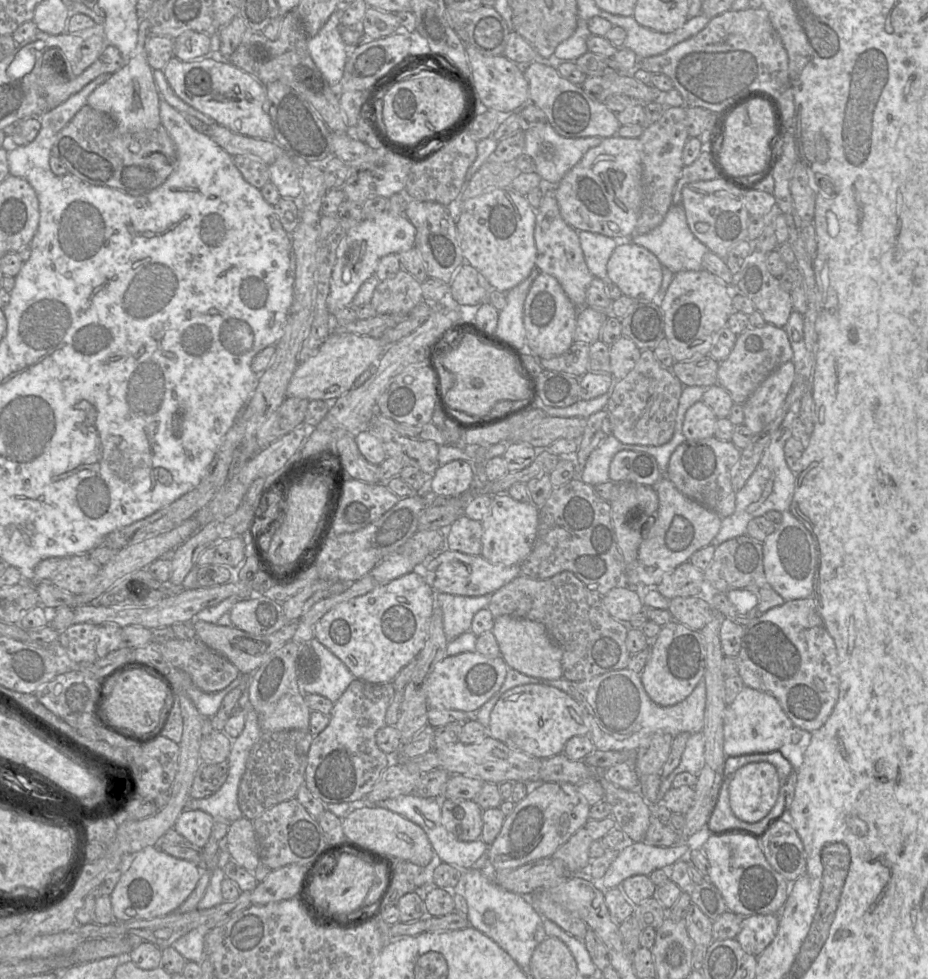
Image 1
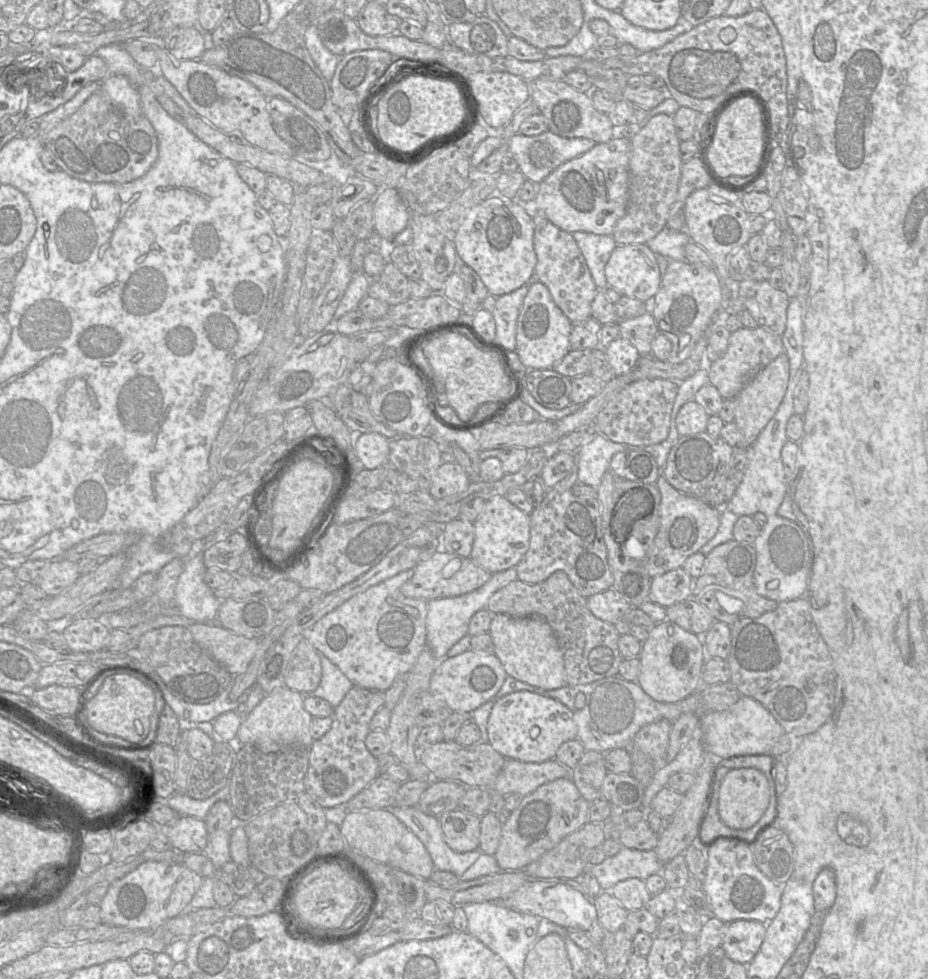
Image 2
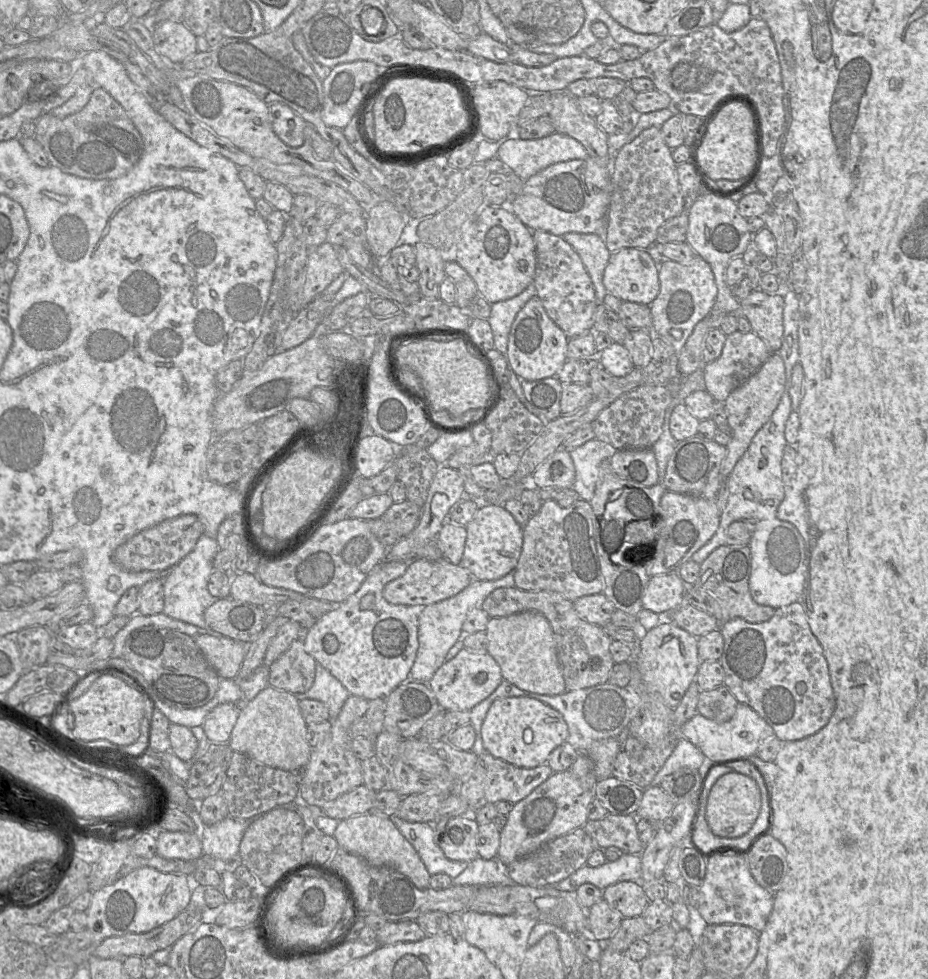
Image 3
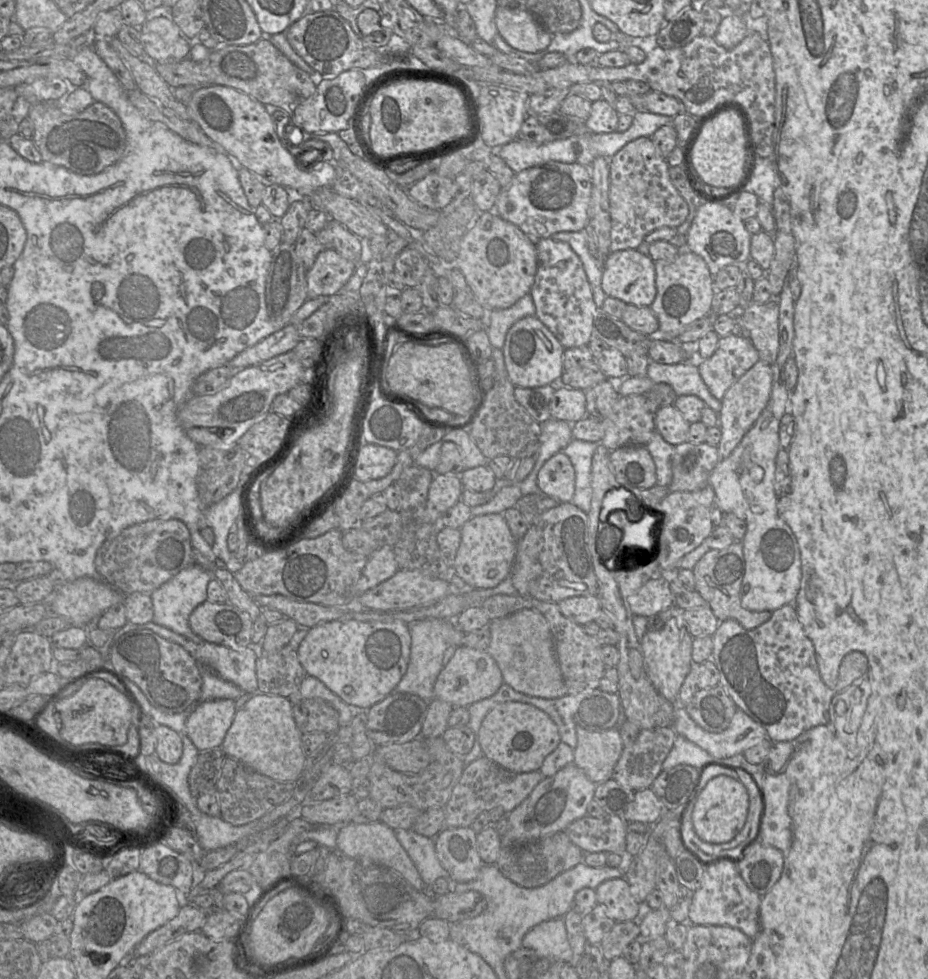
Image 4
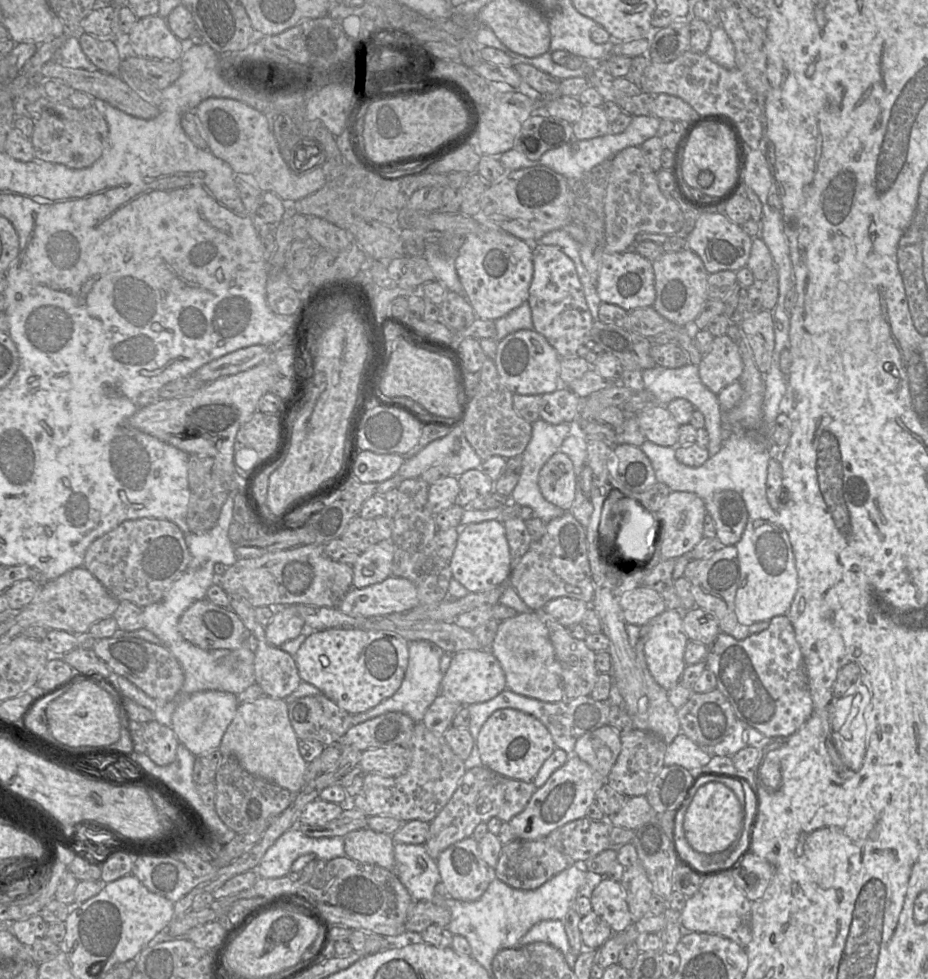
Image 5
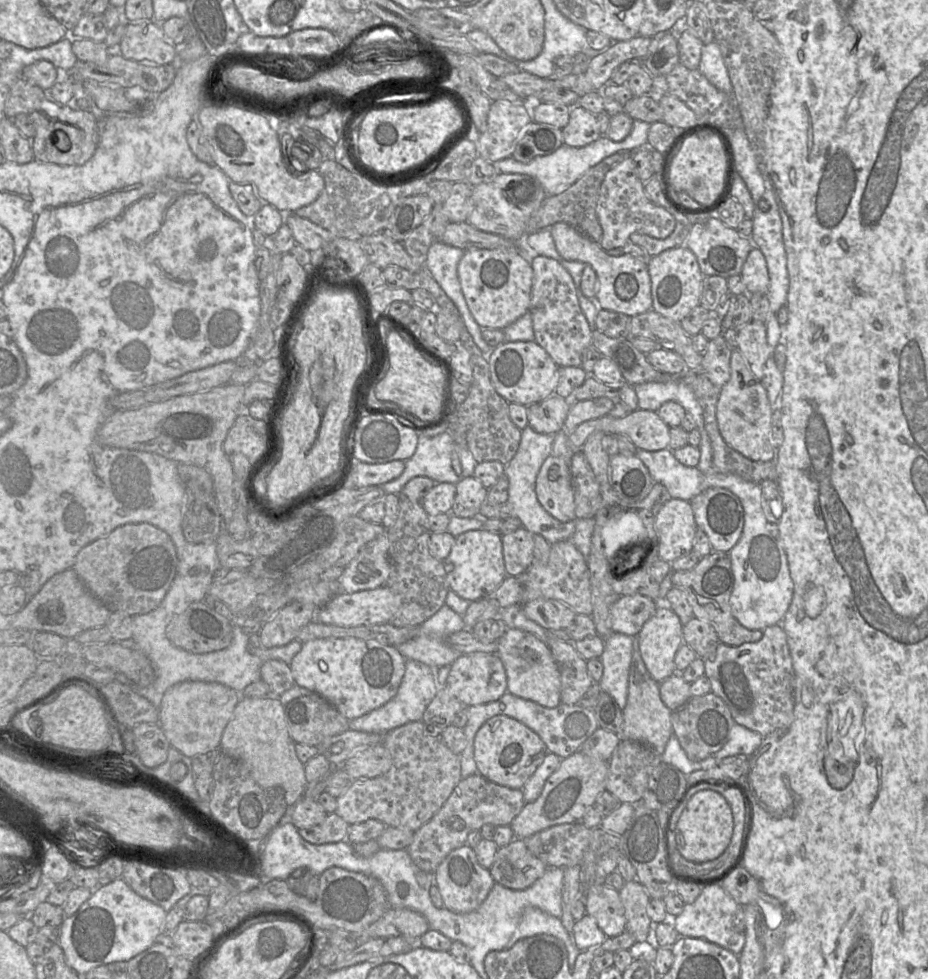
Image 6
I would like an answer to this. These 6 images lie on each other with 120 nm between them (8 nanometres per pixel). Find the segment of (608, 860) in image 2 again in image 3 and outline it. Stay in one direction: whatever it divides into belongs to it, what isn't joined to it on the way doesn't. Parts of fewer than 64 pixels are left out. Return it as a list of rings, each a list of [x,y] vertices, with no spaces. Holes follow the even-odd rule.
[[[623,853],[617,860],[606,861],[598,867],[586,864],[567,878],[550,886],[562,891],[576,891],[580,885],[590,883],[604,890],[617,882],[640,880],[641,876],[640,855]]]

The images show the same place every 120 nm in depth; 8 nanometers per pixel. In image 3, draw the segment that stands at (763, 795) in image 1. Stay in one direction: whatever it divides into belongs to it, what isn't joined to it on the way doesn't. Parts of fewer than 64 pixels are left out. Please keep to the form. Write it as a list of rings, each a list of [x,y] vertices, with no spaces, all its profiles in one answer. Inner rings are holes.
[[[732,771],[719,777],[712,786],[706,805],[706,821],[712,833],[723,838],[742,836],[750,830],[761,807],[761,794],[756,782]]]

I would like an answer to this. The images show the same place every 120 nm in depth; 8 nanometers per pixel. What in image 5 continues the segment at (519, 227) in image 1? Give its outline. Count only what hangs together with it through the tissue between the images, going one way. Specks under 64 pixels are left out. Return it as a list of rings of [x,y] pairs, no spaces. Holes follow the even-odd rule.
[[[482,223],[477,231],[466,235],[455,268],[476,317],[495,321],[528,301],[534,274],[532,244],[505,232],[495,223]]]

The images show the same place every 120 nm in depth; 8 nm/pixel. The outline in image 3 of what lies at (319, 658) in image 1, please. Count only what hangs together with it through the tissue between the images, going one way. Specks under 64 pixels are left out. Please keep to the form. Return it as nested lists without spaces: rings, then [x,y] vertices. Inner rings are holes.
[[[316,662],[315,680],[305,693],[294,694],[300,700],[313,699],[325,704],[329,710],[329,721],[333,721],[350,696],[348,690],[328,670]]]

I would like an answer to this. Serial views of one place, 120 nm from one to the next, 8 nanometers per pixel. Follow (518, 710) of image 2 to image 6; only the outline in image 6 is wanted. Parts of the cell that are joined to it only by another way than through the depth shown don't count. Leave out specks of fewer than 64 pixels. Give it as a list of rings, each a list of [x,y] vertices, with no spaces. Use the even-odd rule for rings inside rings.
[[[506,715],[487,720],[474,738],[474,760],[478,773],[493,783],[512,789],[522,789],[548,752],[537,733]]]

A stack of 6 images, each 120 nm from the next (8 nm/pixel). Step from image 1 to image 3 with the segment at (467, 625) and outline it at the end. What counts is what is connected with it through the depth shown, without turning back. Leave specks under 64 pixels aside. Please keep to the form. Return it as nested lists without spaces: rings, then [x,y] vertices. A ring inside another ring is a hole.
[[[513,573],[493,581],[473,580],[469,586],[457,595],[420,609],[418,615],[419,647],[409,679],[428,684],[435,672],[446,662],[445,658],[449,650],[463,637],[462,625],[467,615],[474,609],[481,609],[485,599],[494,590],[511,587],[515,587]]]

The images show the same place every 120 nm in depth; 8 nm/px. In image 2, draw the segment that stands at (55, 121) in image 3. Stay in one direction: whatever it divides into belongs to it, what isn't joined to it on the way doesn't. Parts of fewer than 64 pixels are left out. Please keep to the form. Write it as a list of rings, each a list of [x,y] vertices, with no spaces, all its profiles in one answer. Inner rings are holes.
[[[99,88],[71,116],[54,127],[45,138],[59,170],[90,183],[124,185],[134,182],[158,159],[158,139],[151,123],[143,116],[129,116],[116,107]]]

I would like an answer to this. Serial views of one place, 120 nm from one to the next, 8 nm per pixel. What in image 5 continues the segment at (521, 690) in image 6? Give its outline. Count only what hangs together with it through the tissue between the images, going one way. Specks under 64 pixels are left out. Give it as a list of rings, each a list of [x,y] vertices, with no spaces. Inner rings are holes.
[[[528,611],[501,621],[490,652],[499,661],[506,678],[506,688],[512,692],[544,702],[565,699],[561,665],[556,658],[541,611]]]

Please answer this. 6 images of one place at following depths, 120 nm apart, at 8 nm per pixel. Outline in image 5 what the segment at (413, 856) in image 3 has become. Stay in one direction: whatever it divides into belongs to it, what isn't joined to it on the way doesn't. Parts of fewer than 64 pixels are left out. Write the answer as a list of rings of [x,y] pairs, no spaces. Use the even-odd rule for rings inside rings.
[[[369,828],[349,832],[344,836],[345,856],[370,865],[394,870],[394,840],[392,835],[379,833]]]

